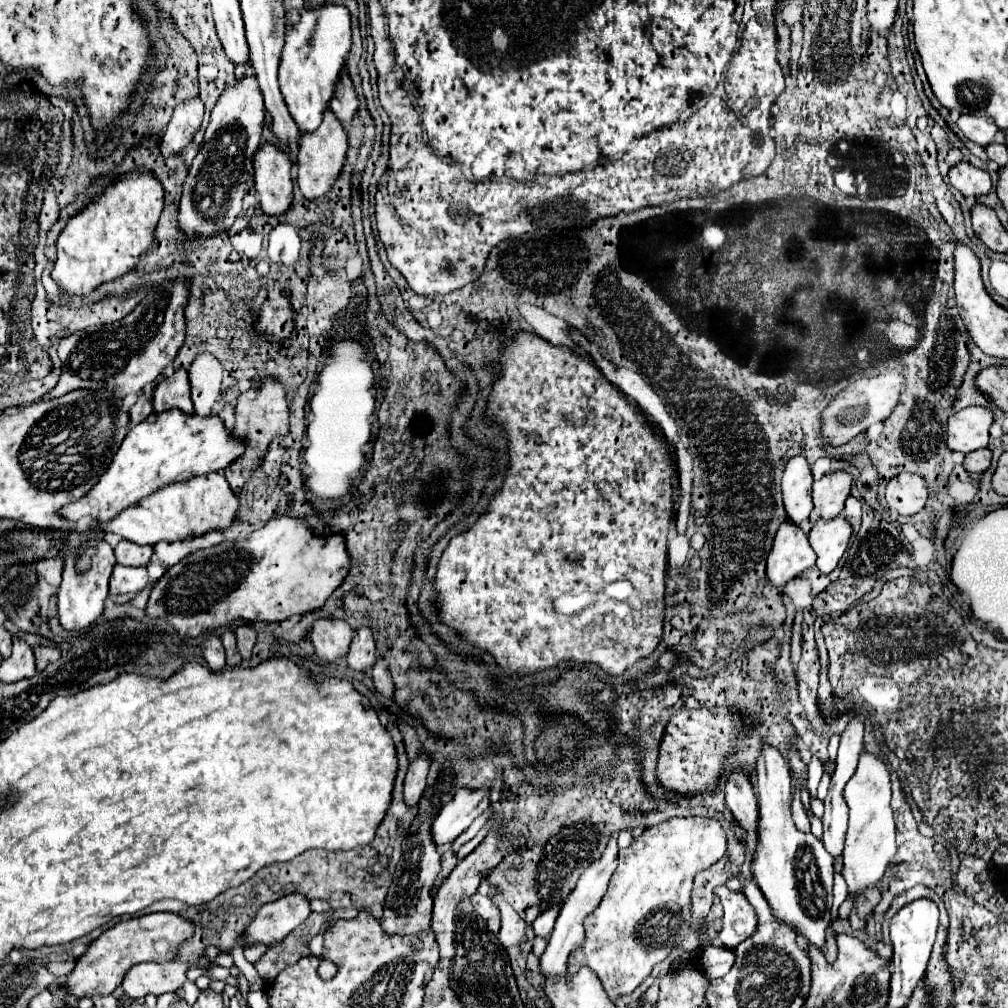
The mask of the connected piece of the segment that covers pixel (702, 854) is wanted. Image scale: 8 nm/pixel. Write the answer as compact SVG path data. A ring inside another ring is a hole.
M700 816L670 818L670 820L662 822L662 824L656 824L656 826L646 828L646 830L632 842L630 848L620 850L620 854L618 854L620 864L618 864L616 872L612 874L608 892L606 892L604 898L600 900L598 908L596 908L592 914L588 914L588 916L584 918L584 934L586 934L586 940L584 940L584 946L582 946L580 952L572 952L572 954L570 954L570 960L568 960L568 972L578 972L582 966L588 966L588 968L600 978L600 982L602 982L604 990L608 992L610 1000L614 1000L614 998L618 998L618 996L624 996L624 994L632 994L632 992L634 992L634 990L648 978L648 974L652 972L654 964L656 964L656 962L662 962L662 960L670 954L672 946L680 946L682 938L688 936L688 932L690 932L690 916L692 916L692 914L690 914L690 892L692 892L694 876L696 876L696 872L702 872L702 870L710 868L714 862L718 862L718 860L724 856L724 852L726 852L726 832L724 832L722 824L720 824L716 818L700 818Z

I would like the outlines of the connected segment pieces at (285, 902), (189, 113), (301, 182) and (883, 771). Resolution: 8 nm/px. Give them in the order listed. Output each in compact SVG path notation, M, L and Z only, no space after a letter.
M288 894L276 902L264 904L238 940L242 942L242 948L254 944L278 944L288 932L300 926L310 916L310 912L308 898L300 894Z
M198 96L178 104L162 136L162 154L164 156L180 154L192 142L192 136L198 132L202 116L204 116L204 104Z
M326 108L322 124L314 132L302 132L302 136L300 136L296 182L308 200L314 200L314 198L326 194L334 186L334 182L346 162L346 150L348 150L346 132L344 132L342 124L336 120L336 116L332 114L332 110Z
M864 750L856 774L844 788L844 802L848 806L848 832L844 842L844 868L842 874L848 884L848 892L856 894L868 886L876 886L884 876L896 852L896 826L890 808L890 772L884 760Z

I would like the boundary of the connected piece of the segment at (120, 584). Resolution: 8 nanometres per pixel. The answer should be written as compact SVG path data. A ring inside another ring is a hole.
M114 566L110 576L110 594L132 594L140 592L148 584L146 566Z

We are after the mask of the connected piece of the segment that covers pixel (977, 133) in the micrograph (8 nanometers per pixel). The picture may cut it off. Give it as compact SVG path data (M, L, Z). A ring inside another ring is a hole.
M962 114L956 124L958 124L958 128L964 132L964 136L968 140L972 140L972 142L976 142L980 146L988 146L994 140L996 132L998 132L994 120L988 118L988 116L976 118L976 116L970 116L970 114Z

